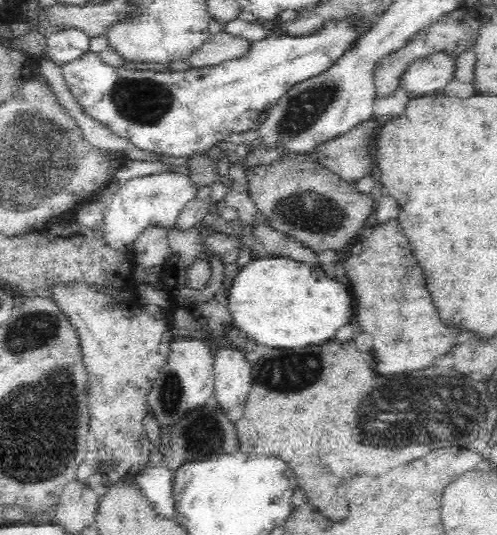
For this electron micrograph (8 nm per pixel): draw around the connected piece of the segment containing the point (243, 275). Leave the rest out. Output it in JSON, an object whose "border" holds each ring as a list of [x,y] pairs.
{"border":[[[271,257],[251,260],[238,270],[228,292],[228,311],[233,326],[247,334],[247,338],[271,348],[305,348],[321,346],[331,340],[335,332],[353,318],[353,296],[349,288],[333,278],[327,278],[320,264],[311,264],[289,258]]]}

